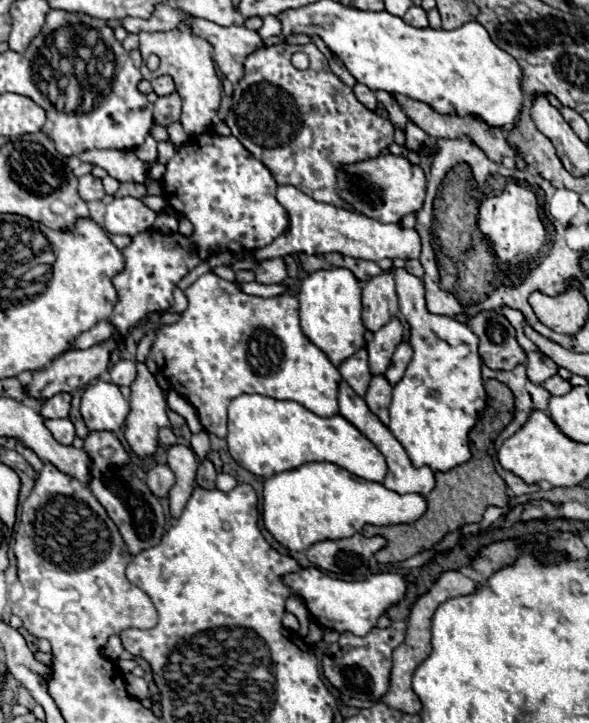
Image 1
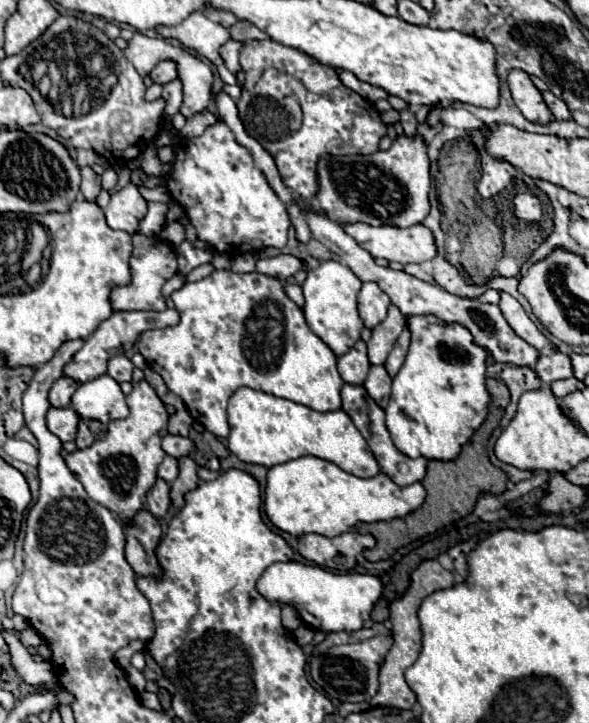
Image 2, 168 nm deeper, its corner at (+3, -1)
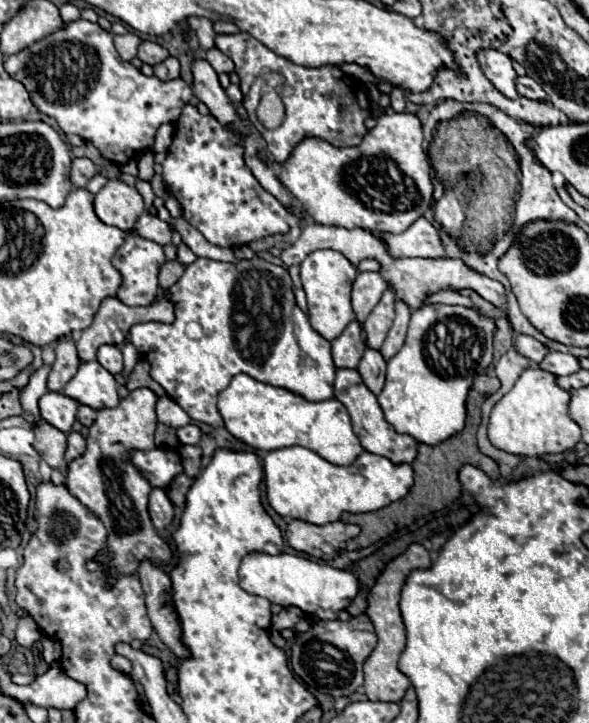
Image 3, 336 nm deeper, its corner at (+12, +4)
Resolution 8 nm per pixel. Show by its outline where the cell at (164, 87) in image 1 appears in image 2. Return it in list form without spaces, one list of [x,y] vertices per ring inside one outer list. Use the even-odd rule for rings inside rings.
[[[161,62],[161,64],[157,64],[157,68],[153,68],[153,72],[151,72],[151,80],[153,80],[155,84],[161,84],[161,86],[169,84],[169,82],[175,80],[175,78],[177,78],[177,68],[175,68],[173,62]]]

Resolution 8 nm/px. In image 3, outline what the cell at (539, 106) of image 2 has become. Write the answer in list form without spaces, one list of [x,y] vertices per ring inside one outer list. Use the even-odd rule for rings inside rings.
[[[480,49],[476,53],[476,61],[480,65],[480,69],[484,71],[484,75],[492,81],[492,85],[504,93],[510,99],[516,99],[516,87],[514,87],[514,79],[516,79],[516,71],[512,67],[512,59],[496,49]]]

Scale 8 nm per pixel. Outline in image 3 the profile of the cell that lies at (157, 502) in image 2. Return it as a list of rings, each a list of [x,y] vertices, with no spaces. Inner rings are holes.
[[[154,489],[150,493],[150,503],[148,503],[148,511],[152,517],[152,523],[158,531],[170,527],[172,519],[174,519],[174,507],[172,501],[168,499],[164,489]]]

